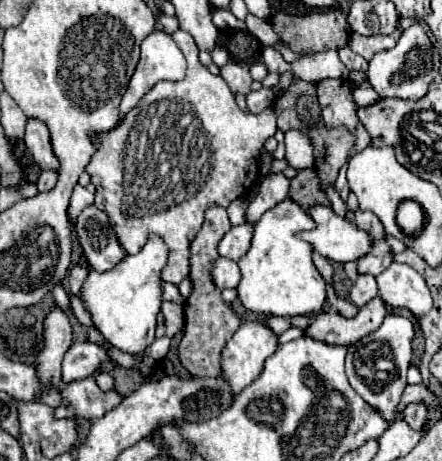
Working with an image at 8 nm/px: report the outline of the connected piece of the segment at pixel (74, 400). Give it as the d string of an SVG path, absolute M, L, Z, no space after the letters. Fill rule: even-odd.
M92 377L68 383L62 389L62 395L68 401L68 407L56 407L56 419L78 415L94 421L118 407L118 403L122 403L122 395L118 395L118 391L102 391Z

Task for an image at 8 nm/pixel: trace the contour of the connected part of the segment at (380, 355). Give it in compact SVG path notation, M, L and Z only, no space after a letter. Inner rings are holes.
M386 315L378 331L358 339L348 347L346 375L350 385L362 395L366 403L376 407L386 419L394 415L394 409L406 387L406 369L410 367L412 359L412 339L414 339L414 325L408 317Z

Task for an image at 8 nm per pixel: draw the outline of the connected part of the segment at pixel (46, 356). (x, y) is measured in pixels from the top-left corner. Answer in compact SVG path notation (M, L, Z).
M52 309L44 319L44 349L36 357L38 377L44 385L60 383L62 357L72 345L70 317L62 309Z

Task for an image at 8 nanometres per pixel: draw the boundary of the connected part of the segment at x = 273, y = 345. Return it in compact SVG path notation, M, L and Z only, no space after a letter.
M244 321L222 351L222 375L230 381L232 391L240 393L262 373L264 361L278 349L278 335L264 321Z

